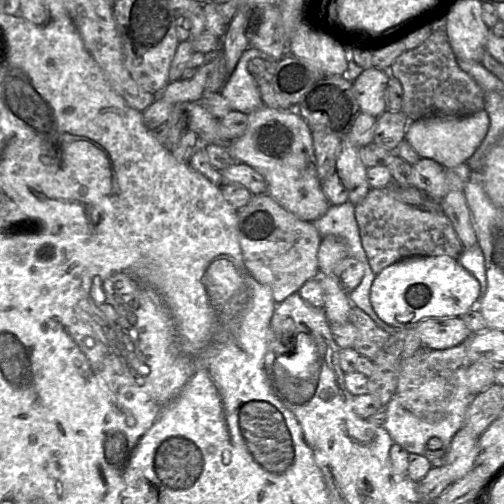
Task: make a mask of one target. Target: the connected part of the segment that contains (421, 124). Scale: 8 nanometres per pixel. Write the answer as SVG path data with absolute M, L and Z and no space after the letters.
M481 110L466 116L433 115L410 121L405 140L421 158L430 158L445 168L457 166L467 161L484 139L489 128L489 117Z

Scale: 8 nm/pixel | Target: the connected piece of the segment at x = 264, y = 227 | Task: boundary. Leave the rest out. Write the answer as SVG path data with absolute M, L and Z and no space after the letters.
M268 193L253 195L250 201L243 208L238 209L238 235L246 268L258 282L267 285L271 289L272 296L276 304L280 303L288 296L297 293L306 281L317 277L317 275L319 274L318 250L322 239L319 231L317 230L313 222L306 221L297 217L296 215L285 209Z

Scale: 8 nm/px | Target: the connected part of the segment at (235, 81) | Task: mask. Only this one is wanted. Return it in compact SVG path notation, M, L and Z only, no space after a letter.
M250 45L240 56L233 73L220 91L230 102L232 110L246 114L264 105L255 78L248 70L248 63L254 58L278 61L272 60L267 54Z

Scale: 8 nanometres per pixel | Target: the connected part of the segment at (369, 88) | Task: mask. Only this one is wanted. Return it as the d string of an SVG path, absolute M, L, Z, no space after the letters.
M372 67L363 72L353 81L353 92L360 111L378 118L386 108L386 88L389 71Z

